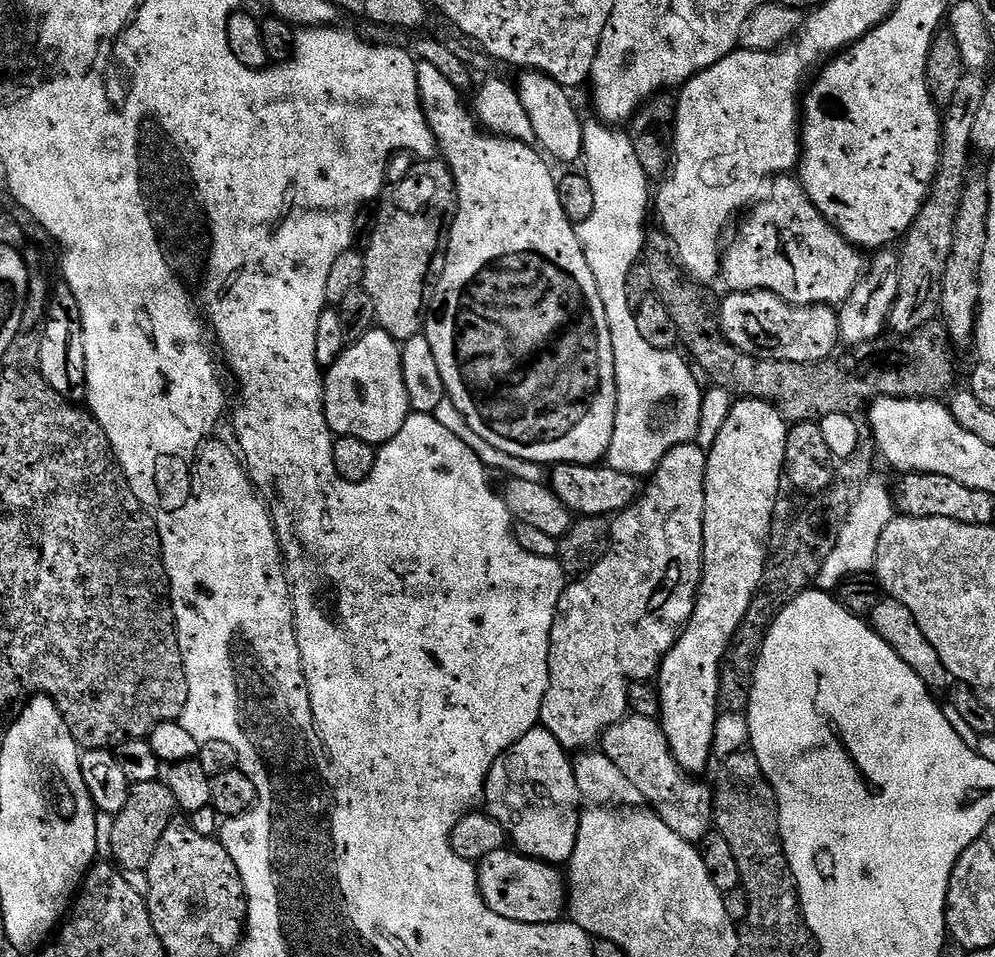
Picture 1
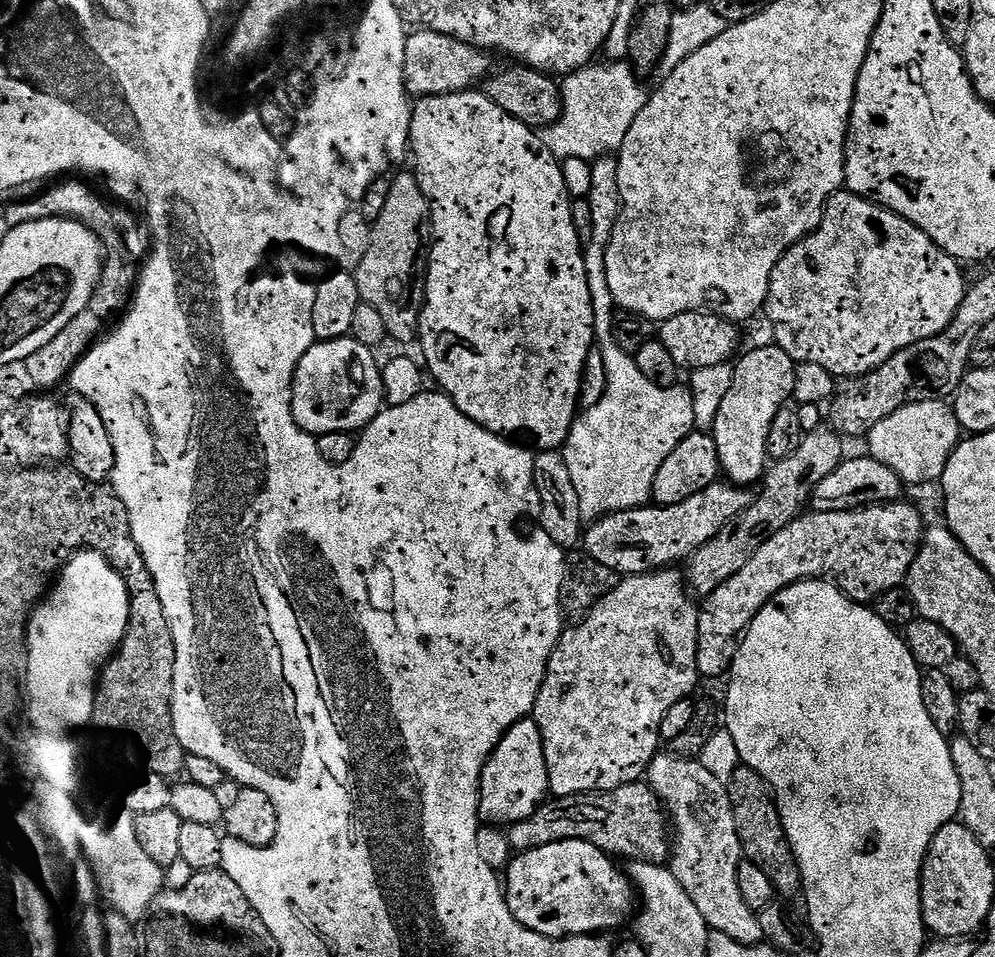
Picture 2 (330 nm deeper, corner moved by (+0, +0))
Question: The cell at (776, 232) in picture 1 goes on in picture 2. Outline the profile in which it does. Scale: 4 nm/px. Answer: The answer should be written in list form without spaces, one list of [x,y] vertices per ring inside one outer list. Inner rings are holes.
[[[838,191],[828,199],[828,205],[824,208],[824,217],[820,225],[808,236],[803,236],[793,248],[788,248],[786,254],[782,254],[778,266],[774,266],[774,274],[770,278],[766,316],[768,312],[768,320],[772,323],[772,332],[776,335],[775,347],[786,350],[786,354],[790,354],[792,360],[801,364],[822,366],[837,378],[865,376],[878,366],[882,366],[882,362],[886,362],[894,354],[898,354],[898,350],[902,350],[914,342],[922,342],[922,338],[934,338],[934,334],[938,334],[942,330],[946,330],[946,326],[950,326],[954,314],[958,314],[958,306],[962,306],[962,298],[966,291],[964,272],[960,268],[963,268],[961,261],[955,260],[953,256],[943,252],[925,232],[918,230],[918,226],[914,226],[897,212],[892,212],[888,208],[853,192]]]

